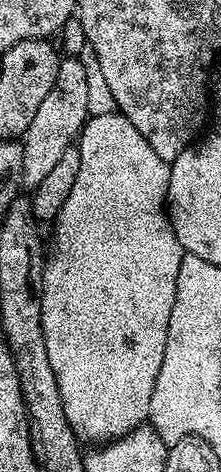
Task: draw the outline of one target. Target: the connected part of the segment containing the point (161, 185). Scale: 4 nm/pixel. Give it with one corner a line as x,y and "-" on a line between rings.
116,112
107,116
93,115
88,117
87,122
83,125
83,131
80,132
77,139
77,145
79,147
79,155
81,156
81,169
77,172
77,181
74,182
73,188
69,192
69,197
65,200
65,208
61,208
58,218
53,223
53,229
55,229
55,251
52,254
50,251
43,268
41,324
45,332
45,349
48,350
49,360
53,364
53,376
57,376
57,388
61,388
61,404
65,404
65,416
73,428
75,437
84,443
104,444
111,443
116,438
125,437
127,433
133,432
148,421
149,400
153,400
153,384
157,380
157,372
161,372
161,360
165,360
165,340
169,332
169,312
173,312
173,300
177,296
177,268
181,268
181,260
185,251
181,248
181,244
171,227
171,215
167,213
167,189
169,188
170,165
165,160
161,160
161,156
157,156
157,152
153,152
153,148
149,148
149,140
145,140
145,136
141,136
141,132
137,132
137,128
133,128
133,124
129,124
129,120
125,115

